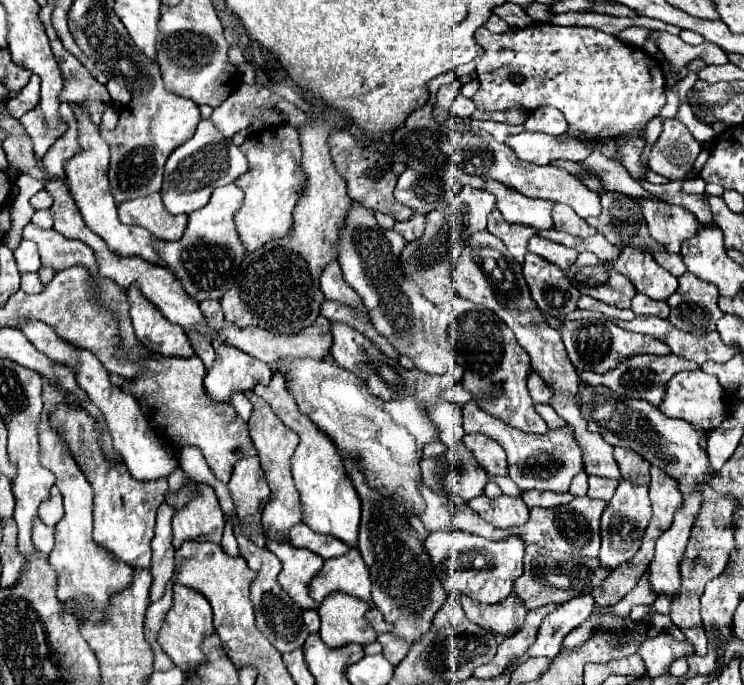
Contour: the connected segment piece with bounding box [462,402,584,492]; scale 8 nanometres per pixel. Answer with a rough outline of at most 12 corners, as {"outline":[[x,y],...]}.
{"outline":[[472,402],[464,430],[494,438],[522,490],[568,492],[584,470],[574,428],[524,434]]}

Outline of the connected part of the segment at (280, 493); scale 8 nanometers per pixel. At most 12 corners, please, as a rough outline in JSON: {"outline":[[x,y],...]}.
{"outline":[[252,390],[248,420],[274,530],[302,522],[290,458],[300,442]]}

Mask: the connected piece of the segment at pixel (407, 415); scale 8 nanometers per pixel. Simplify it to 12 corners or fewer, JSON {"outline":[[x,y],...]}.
{"outline":[[278,358],[306,414],[366,482],[418,494],[440,438],[416,398],[384,402],[332,360]]}

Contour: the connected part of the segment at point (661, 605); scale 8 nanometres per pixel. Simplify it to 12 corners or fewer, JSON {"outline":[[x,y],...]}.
{"outline":[[658,594],[656,602],[648,610],[670,614],[672,598]]}

